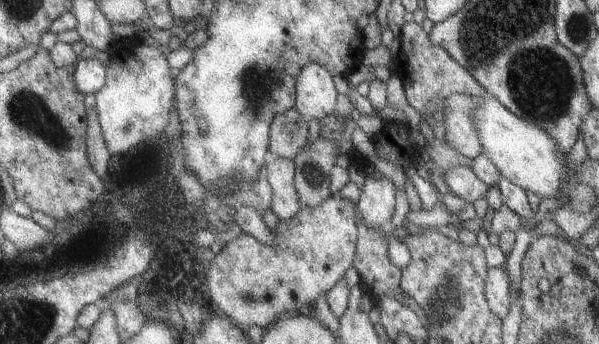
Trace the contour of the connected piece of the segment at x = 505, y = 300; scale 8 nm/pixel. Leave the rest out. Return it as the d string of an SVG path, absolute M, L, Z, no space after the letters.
M505 267L488 270L483 294L491 314L495 318L505 319L510 308L509 278L507 278Z

